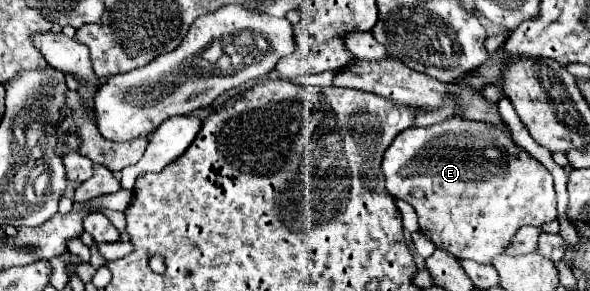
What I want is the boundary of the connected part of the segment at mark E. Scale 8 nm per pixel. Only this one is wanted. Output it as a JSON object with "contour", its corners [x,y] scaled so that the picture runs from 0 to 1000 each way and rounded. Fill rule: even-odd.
{"contour":[[[764,399],[761,412],[747,419],[747,426],[734,426],[734,433],[720,433],[720,440],[707,440],[707,433],[697,433],[690,447],[683,447],[680,460],[673,460],[673,474],[666,481],[666,495],[656,509],[653,536],[649,536],[649,564],[646,564],[646,584],[653,598],[653,639],[659,653],[659,667],[673,687],[686,687],[693,694],[707,742],[710,742],[710,784],[714,797],[747,859],[768,873],[771,887],[778,893],[805,893],[812,907],[832,907],[836,887],[842,873],[853,873],[856,845],[863,838],[866,811],[873,804],[876,784],[890,777],[890,770],[903,770],[903,777],[917,777],[924,763],[934,763],[944,749],[944,680],[941,680],[941,646],[937,646],[937,605],[934,591],[914,557],[907,550],[897,522],[890,522],[866,467],[863,447],[856,440],[846,440],[846,433],[836,433],[829,419],[795,419],[792,405],[778,405],[778,399]]]}

